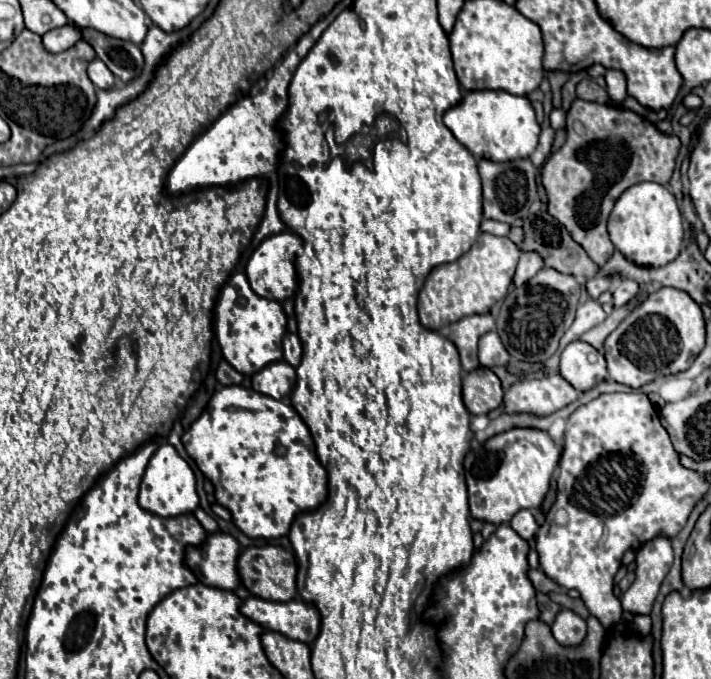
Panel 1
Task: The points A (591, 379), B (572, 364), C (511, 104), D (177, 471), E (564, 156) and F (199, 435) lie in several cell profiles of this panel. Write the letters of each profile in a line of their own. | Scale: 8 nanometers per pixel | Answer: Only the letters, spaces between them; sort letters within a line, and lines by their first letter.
A B
C
D
E
F

